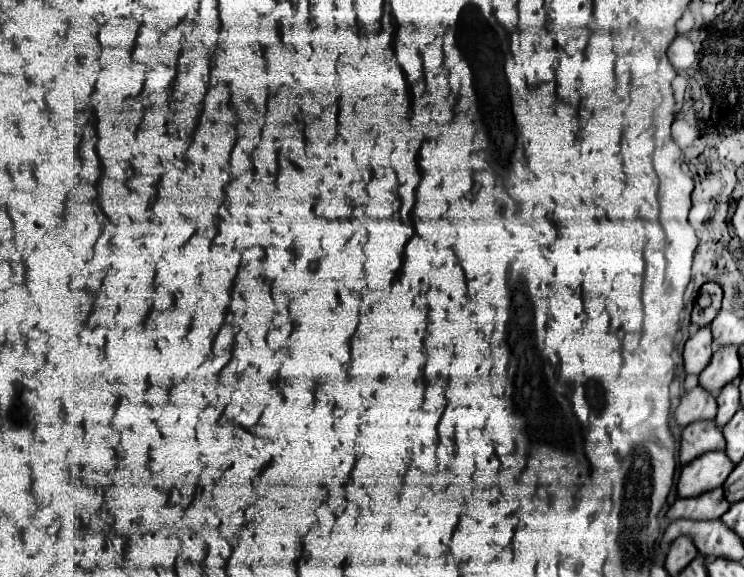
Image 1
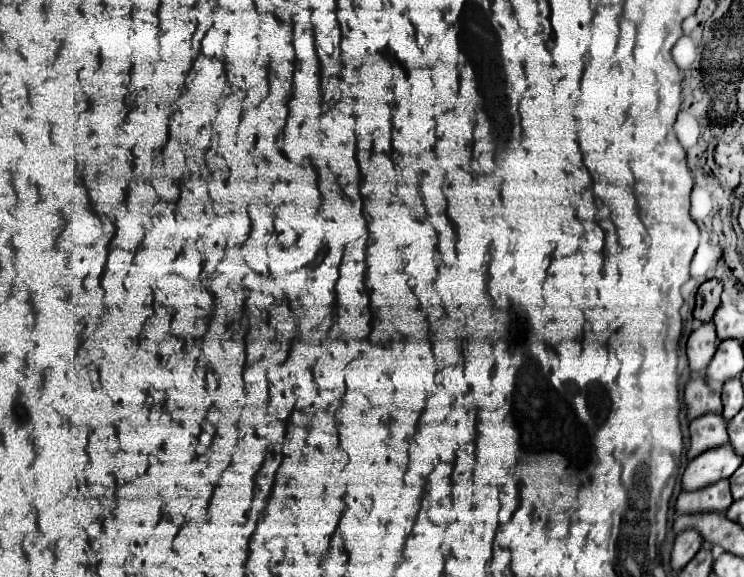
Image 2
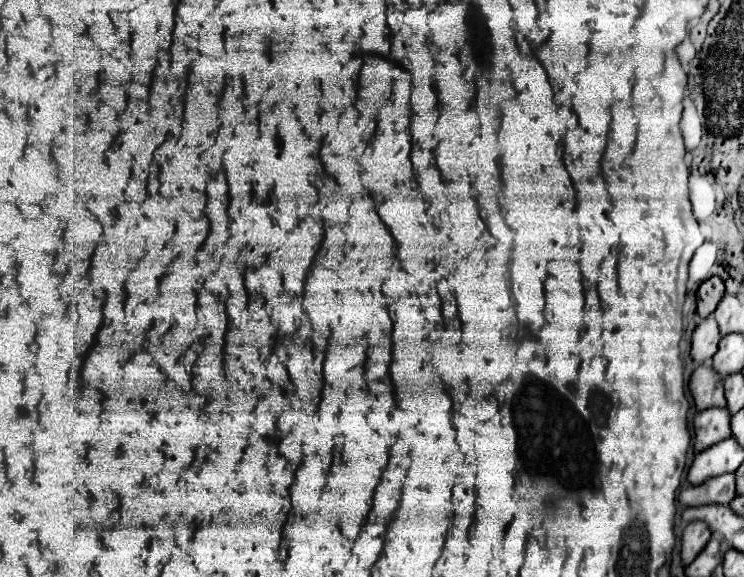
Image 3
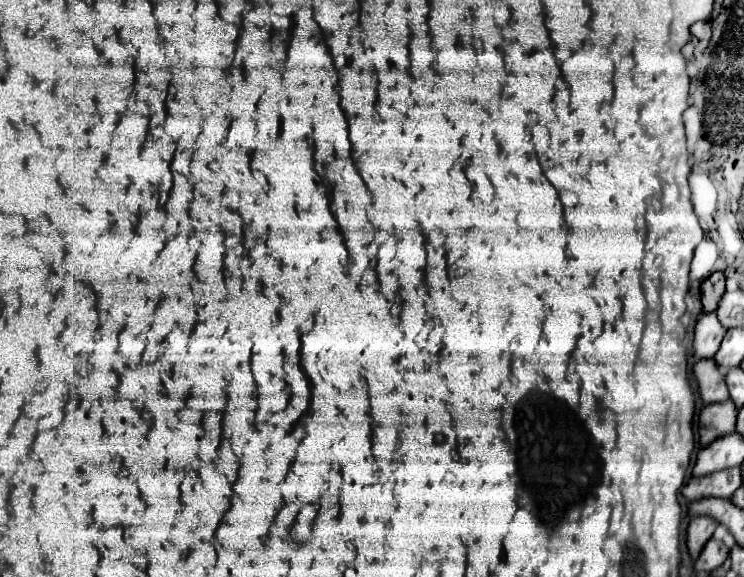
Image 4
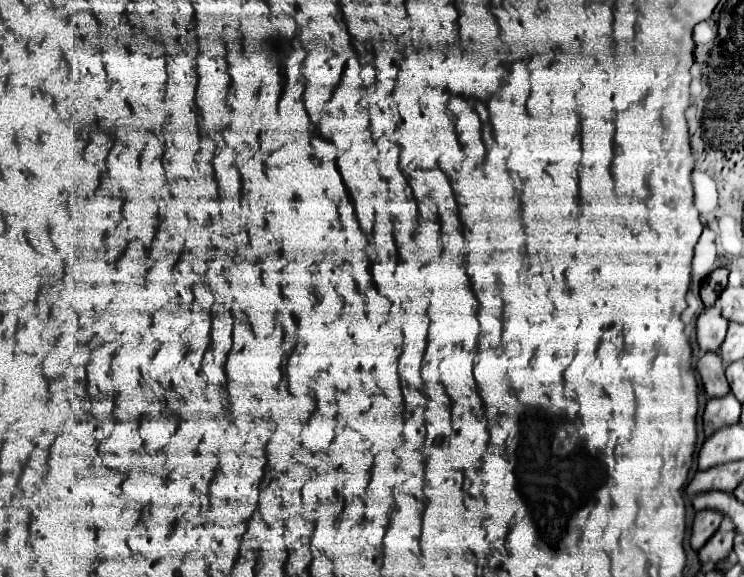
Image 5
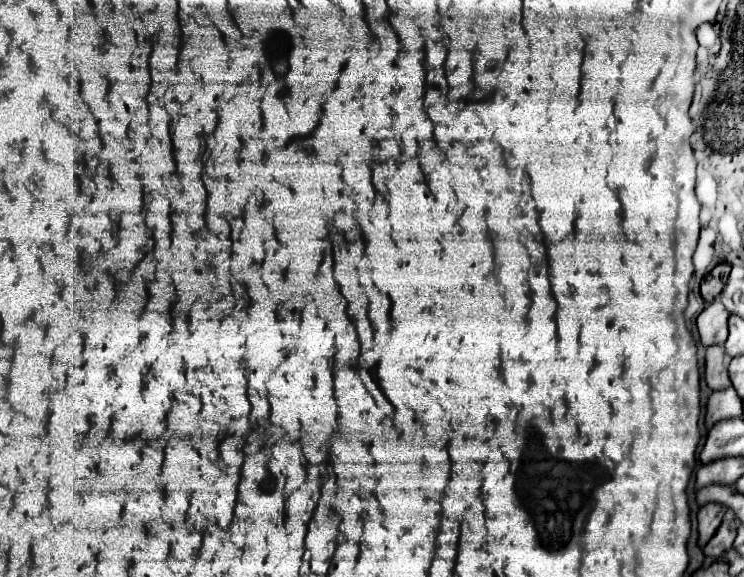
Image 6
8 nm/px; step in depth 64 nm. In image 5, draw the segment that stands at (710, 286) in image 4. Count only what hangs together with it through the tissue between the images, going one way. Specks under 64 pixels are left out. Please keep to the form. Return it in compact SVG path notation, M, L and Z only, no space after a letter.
M718 268L718 270L714 270L714 272L702 282L700 296L702 296L702 302L704 302L706 308L710 308L712 304L716 304L720 292L726 288L726 280L728 280L728 270L726 270L726 268Z

